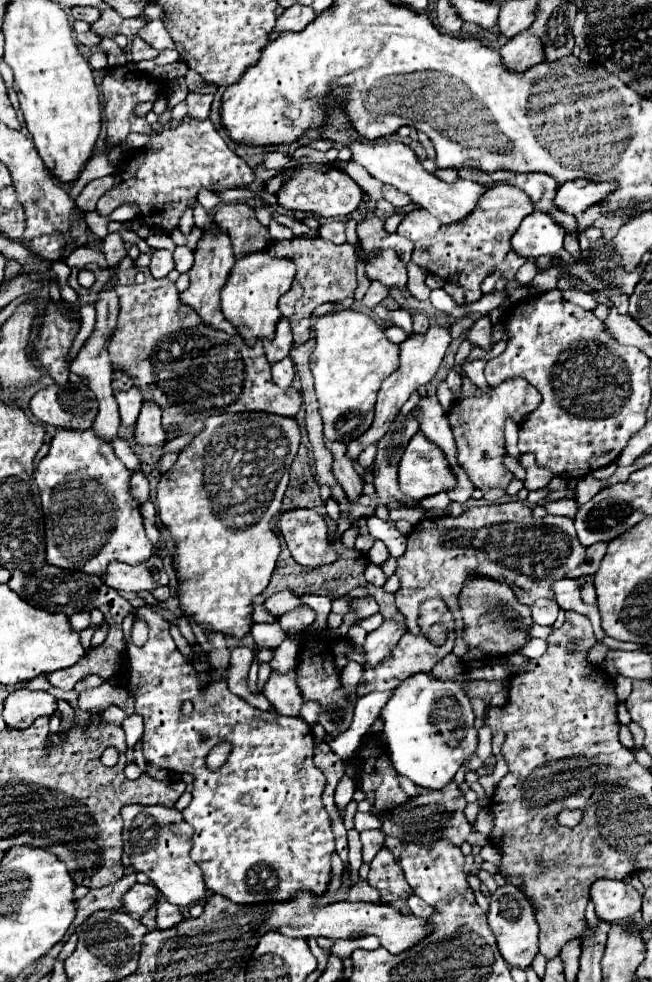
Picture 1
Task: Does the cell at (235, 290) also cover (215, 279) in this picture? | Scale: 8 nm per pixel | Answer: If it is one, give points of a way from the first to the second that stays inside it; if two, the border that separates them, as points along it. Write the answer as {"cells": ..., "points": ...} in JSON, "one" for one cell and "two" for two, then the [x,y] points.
{"cells":"two","points":[[235,259],[231,275],[228,279],[228,284],[224,287],[224,290],[221,292],[221,310],[223,311],[224,317],[236,328],[237,334]]}

